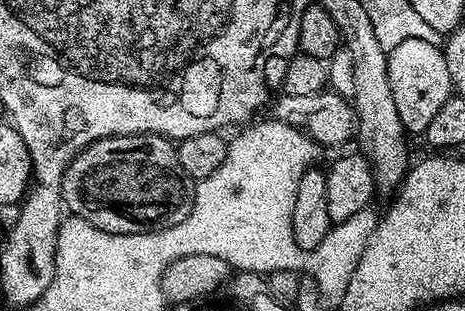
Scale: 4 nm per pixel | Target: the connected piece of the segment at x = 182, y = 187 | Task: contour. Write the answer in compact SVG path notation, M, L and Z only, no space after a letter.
M155 134L107 136L95 140L73 158L58 181L58 192L64 195L63 207L68 207L71 215L90 222L98 230L110 234L138 234L178 226L178 222L182 222L182 218L186 218L194 206L196 184L186 170L182 170L176 144L169 137Z

